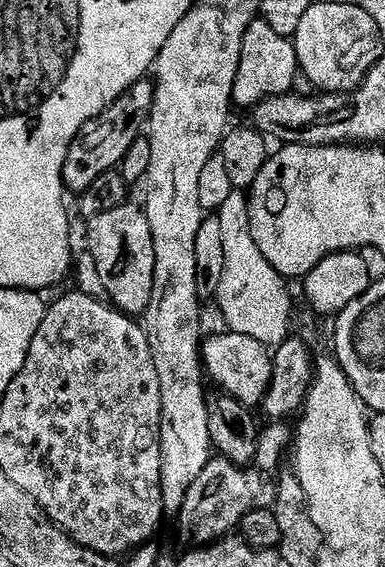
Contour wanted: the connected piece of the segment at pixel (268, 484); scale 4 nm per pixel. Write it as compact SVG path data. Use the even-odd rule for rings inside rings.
M269 423L266 426L257 438L257 454L252 465L242 467L224 459L211 459L207 467L203 467L199 479L191 483L191 491L187 491L187 499L183 499L179 514L182 535L193 541L189 543L197 547L211 545L222 537L230 536L240 526L241 520L251 515L251 511L272 509L277 498L275 474L282 468L281 456L290 448L291 429L285 423Z

